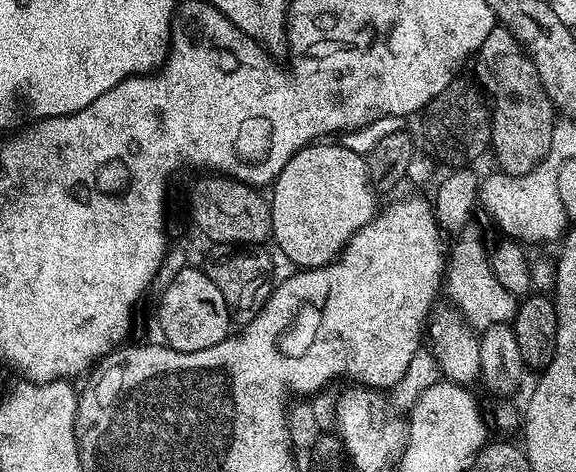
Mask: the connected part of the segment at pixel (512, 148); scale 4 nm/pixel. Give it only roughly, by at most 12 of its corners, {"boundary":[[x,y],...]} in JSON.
{"boundary":[[508,28],[476,62],[490,89],[492,155],[524,175],[548,153],[555,107]]}

